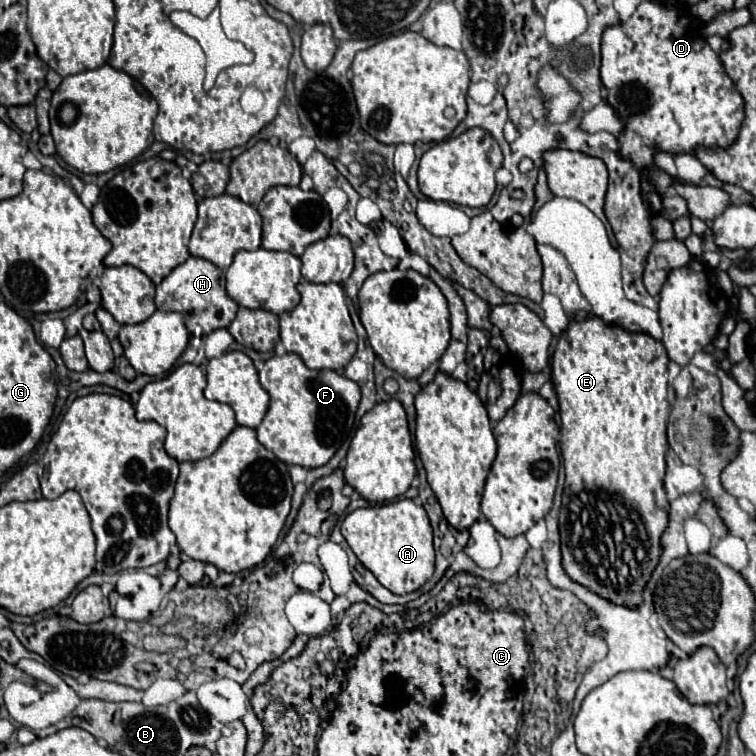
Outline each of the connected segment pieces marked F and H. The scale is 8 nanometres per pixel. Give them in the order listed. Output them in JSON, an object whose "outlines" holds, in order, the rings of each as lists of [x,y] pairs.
{"outlines":[[[[286,353],[282,357],[272,355],[259,371],[259,380],[270,395],[270,407],[268,407],[268,413],[262,419],[260,427],[256,429],[258,441],[286,465],[300,465],[300,467],[310,467],[310,469],[326,465],[330,461],[330,457],[338,451],[342,441],[346,437],[350,437],[350,433],[354,429],[354,415],[356,415],[356,409],[360,403],[358,385],[352,379],[348,379],[332,369],[322,369],[322,371],[308,369],[302,363],[302,359],[294,353]]],[[[188,257],[182,265],[174,267],[172,273],[156,287],[154,303],[160,311],[182,313],[189,333],[197,337],[228,327],[238,311],[238,303],[226,293],[224,273],[214,263],[202,257]]]]}

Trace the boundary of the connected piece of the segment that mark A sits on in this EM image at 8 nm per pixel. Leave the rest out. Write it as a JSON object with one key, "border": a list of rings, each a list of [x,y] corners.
{"border":[[[396,499],[392,503],[352,511],[342,523],[342,535],[360,563],[392,593],[404,595],[416,591],[434,573],[432,527],[424,507],[412,499]]]}

